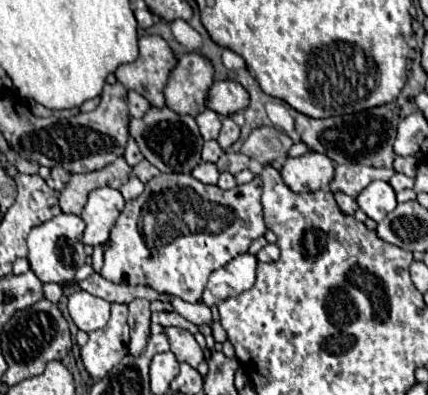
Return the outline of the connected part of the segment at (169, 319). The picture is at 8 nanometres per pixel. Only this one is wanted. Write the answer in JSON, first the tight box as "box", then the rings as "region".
{"box":[151,312,198,334],"region":[[[154,312],[151,315],[151,322],[154,324],[160,324],[160,326],[178,326],[178,328],[184,328],[184,330],[188,330],[188,332],[192,332],[192,334],[196,334],[198,332],[198,326],[194,326],[192,322],[188,322],[188,320],[184,320],[182,316],[178,316],[176,312]]]}

